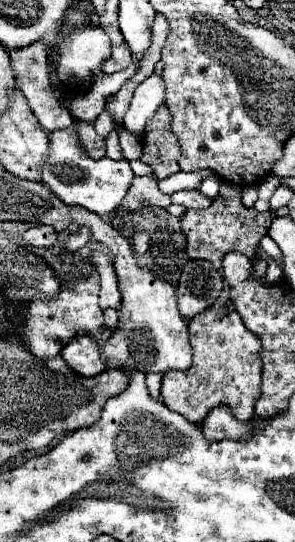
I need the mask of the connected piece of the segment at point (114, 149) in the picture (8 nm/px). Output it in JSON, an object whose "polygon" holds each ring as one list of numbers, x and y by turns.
{"polygon":[[122,126,114,128,114,130,110,132,110,136,106,138,106,156,112,158,112,160,122,160,122,158,124,158,122,152,120,152,120,144,118,144,118,132,120,132,120,130,122,130]]}

